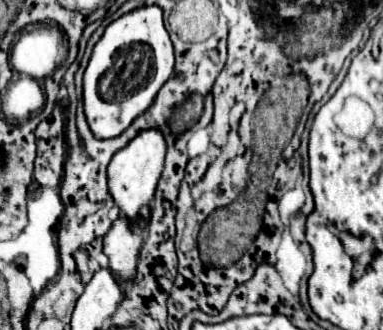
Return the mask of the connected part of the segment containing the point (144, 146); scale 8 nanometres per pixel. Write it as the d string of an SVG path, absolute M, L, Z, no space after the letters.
M157 129L141 131L127 147L117 151L107 167L107 179L109 179L109 193L119 209L119 215L127 215L127 219L143 219L149 211L149 205L153 201L161 171L163 171L163 159L165 159L165 139Z

